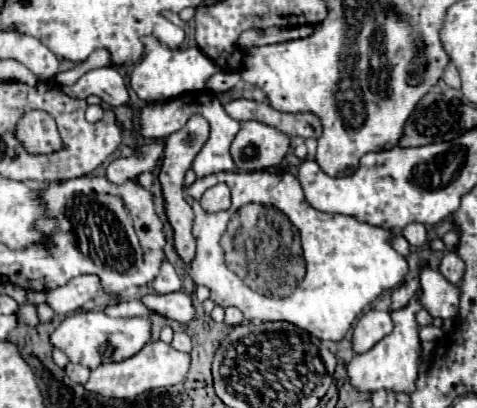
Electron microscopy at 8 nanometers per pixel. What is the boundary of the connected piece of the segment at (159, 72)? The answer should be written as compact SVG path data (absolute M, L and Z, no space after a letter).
M146 38L144 42L144 58L138 62L132 70L130 84L132 90L138 94L144 102L166 102L168 98L176 98L184 92L192 90L204 90L206 80L220 72L220 68L200 52L200 48L186 48L186 50L170 50L168 46L162 46L156 38Z

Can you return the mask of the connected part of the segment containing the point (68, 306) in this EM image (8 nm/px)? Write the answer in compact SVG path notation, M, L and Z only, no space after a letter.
M78 276L66 286L60 286L52 292L46 292L46 304L58 314L76 312L82 304L102 296L102 286L98 276Z

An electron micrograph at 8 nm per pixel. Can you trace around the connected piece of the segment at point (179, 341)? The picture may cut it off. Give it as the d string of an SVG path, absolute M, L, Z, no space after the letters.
M176 332L174 334L174 340L172 340L172 346L180 352L190 352L192 350L192 342L190 342L190 336L186 332Z

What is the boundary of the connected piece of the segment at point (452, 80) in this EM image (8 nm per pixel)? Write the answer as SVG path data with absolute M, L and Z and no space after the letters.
M448 64L448 66L446 66L442 80L444 80L448 86L452 86L452 88L460 88L460 76L458 76L458 70L456 70L454 64Z

